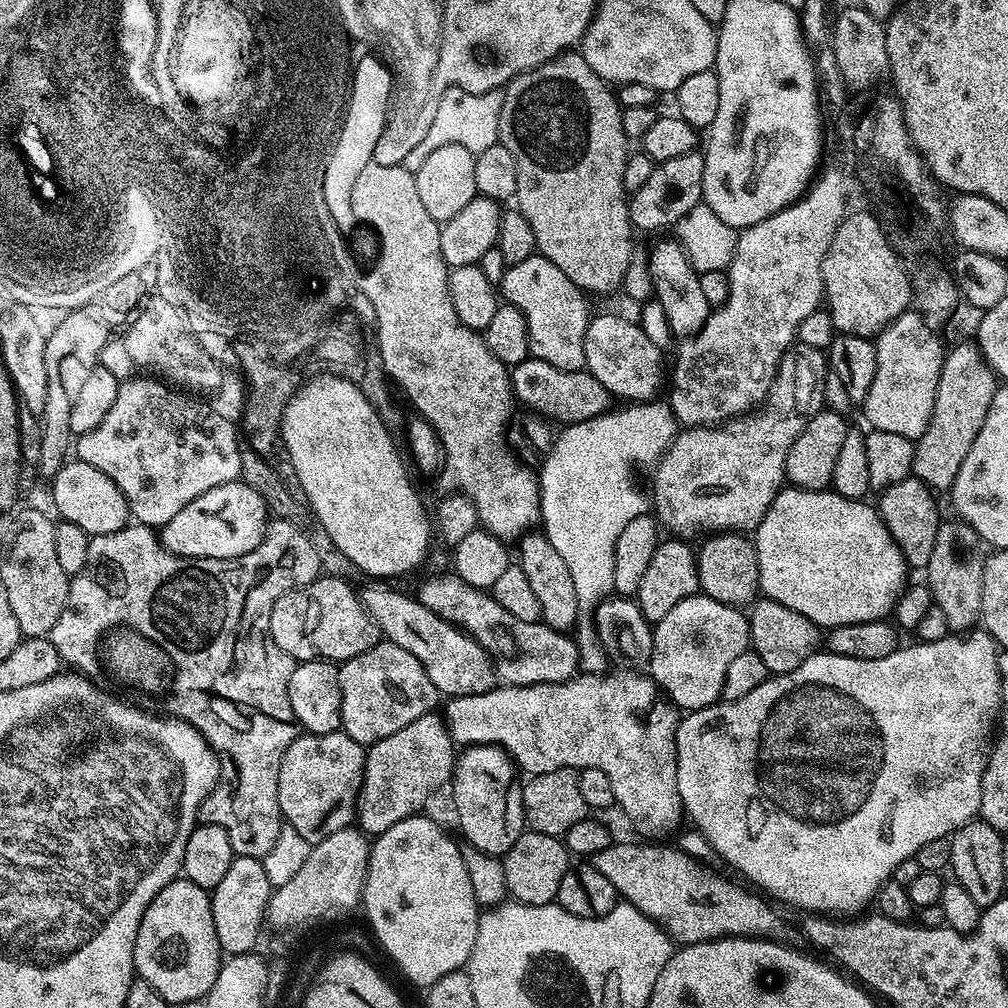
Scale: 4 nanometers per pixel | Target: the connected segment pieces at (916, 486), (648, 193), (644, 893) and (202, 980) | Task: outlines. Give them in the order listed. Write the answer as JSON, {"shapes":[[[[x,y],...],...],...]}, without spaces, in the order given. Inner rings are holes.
{"shapes":[[[[914,475],[907,476],[902,482],[894,482],[894,486],[885,488],[878,496],[878,511],[882,522],[890,538],[894,538],[905,564],[912,570],[927,569],[930,554],[934,551],[934,538],[938,538],[942,517],[932,496],[935,496],[933,489],[925,486]]],[[[697,150],[682,154],[682,158],[661,160],[653,167],[645,185],[631,193],[628,202],[628,213],[633,229],[640,232],[656,232],[659,228],[671,229],[679,220],[686,218],[694,206],[704,198],[702,174],[704,173],[704,153]]],[[[613,841],[610,847],[592,856],[590,862],[613,883],[619,897],[659,924],[677,943],[701,944],[724,936],[751,936],[753,939],[783,937],[780,935],[784,932],[784,924],[767,899],[759,895],[756,897],[730,881],[708,872],[704,869],[707,867],[677,847],[658,846],[656,844],[659,843],[656,842],[638,842]]],[[[183,878],[171,880],[146,906],[142,922],[138,926],[138,938],[134,946],[135,975],[150,982],[170,1006],[183,1006],[186,1002],[204,1000],[214,986],[220,973],[222,953],[218,934],[214,934],[214,914],[209,889],[194,886],[194,882]]]]}

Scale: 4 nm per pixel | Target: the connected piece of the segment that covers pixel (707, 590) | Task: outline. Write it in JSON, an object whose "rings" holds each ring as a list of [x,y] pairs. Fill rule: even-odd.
{"rings":[[[717,532],[700,542],[700,548],[698,544],[695,549],[700,592],[723,604],[747,609],[761,595],[755,543],[739,532]]]}

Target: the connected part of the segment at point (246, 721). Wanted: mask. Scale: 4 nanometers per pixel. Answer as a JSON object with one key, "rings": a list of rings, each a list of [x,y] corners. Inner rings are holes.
{"rings":[[[273,519],[268,529],[264,531],[262,542],[254,546],[250,554],[242,554],[233,560],[176,556],[158,542],[157,533],[151,527],[132,522],[114,534],[102,534],[89,539],[85,565],[69,579],[64,609],[62,614],[58,614],[58,622],[54,622],[50,633],[54,650],[58,650],[61,661],[69,669],[75,670],[81,676],[87,676],[97,686],[107,685],[109,676],[113,684],[111,687],[117,693],[127,697],[131,703],[153,714],[163,714],[168,718],[184,720],[202,733],[204,740],[216,751],[216,757],[220,759],[222,779],[218,781],[211,794],[200,803],[198,820],[201,824],[222,826],[222,830],[230,834],[230,846],[236,856],[263,858],[266,854],[270,854],[270,850],[274,850],[274,842],[278,840],[282,827],[276,775],[280,769],[280,759],[292,741],[300,735],[300,727],[294,718],[289,698],[289,682],[296,661],[274,642],[270,632],[270,616],[273,614],[274,604],[282,594],[292,591],[293,588],[301,588],[303,584],[309,584],[317,579],[321,572],[318,554],[310,538],[299,526],[291,524],[289,520]]]}

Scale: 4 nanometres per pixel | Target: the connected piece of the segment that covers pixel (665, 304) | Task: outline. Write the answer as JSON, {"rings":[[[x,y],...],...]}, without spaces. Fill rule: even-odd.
{"rings":[[[675,238],[660,240],[652,248],[652,253],[646,256],[648,273],[652,275],[652,291],[655,300],[660,303],[666,313],[666,322],[670,322],[673,337],[687,338],[698,334],[712,313],[713,305],[706,302],[702,291],[700,273],[688,261],[688,251]]]}

